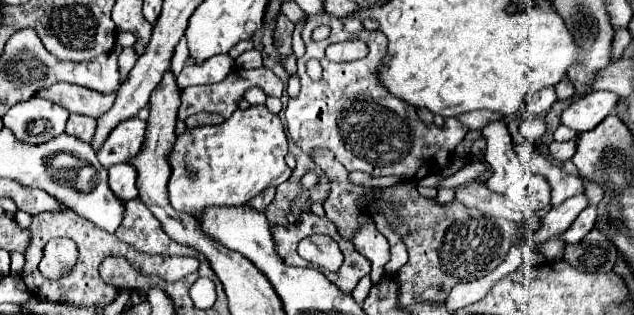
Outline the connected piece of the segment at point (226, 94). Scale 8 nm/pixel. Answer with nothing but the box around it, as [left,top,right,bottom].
[179,69,283,119]

